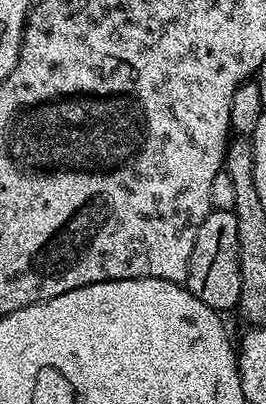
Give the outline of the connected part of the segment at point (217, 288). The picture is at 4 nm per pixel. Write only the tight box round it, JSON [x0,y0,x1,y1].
[186,208,242,312]

